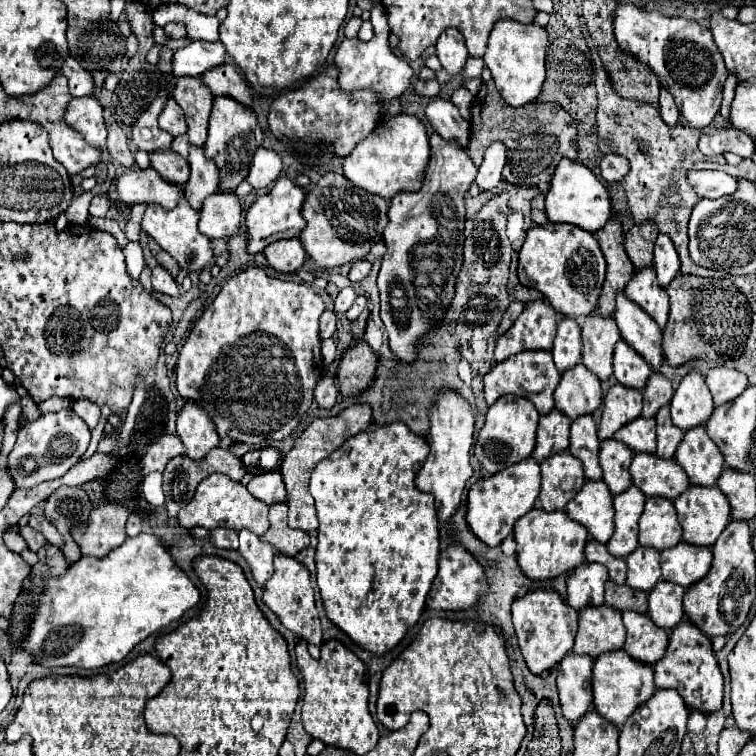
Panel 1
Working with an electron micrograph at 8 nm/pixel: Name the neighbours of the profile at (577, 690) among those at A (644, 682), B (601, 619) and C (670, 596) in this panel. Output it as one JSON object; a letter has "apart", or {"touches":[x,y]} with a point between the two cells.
{"A":{"touches":[591,683]},"B":{"touches":[582,654]},"C":"apart"}

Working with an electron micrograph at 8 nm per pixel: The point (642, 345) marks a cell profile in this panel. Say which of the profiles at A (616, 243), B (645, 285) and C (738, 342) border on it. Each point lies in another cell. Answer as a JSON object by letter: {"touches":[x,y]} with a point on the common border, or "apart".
{"A":{"touches":[615,303]},"B":{"touches":[642,309]},"C":{"touches":[662,345]}}

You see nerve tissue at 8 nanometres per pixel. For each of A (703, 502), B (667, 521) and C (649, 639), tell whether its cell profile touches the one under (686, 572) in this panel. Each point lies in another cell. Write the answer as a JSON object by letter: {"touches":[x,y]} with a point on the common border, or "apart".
{"A":{"touches":[695,544]},"B":{"touches":[670,547]},"C":"apart"}

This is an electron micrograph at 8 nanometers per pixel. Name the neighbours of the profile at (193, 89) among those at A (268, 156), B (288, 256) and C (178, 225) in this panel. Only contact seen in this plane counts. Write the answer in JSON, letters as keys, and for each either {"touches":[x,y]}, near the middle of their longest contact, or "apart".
{"A":"apart","B":"apart","C":"apart"}

